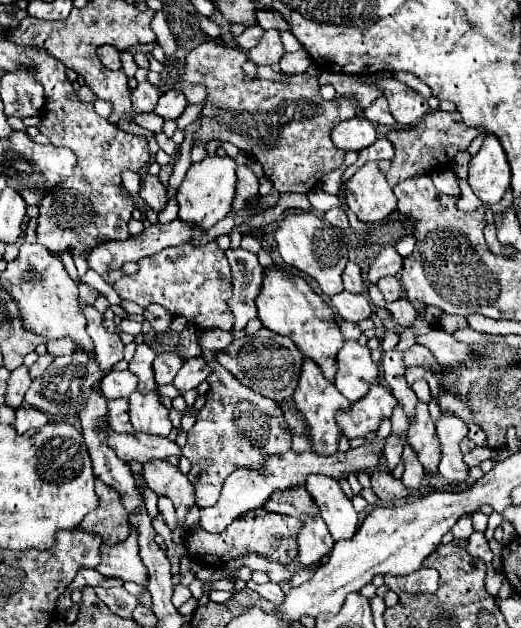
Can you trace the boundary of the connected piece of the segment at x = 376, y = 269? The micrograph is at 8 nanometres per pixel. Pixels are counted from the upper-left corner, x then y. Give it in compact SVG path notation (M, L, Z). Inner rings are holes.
M384 246L378 254L378 258L372 262L368 278L372 284L376 284L384 276L396 276L402 270L402 256L394 250L394 246Z

